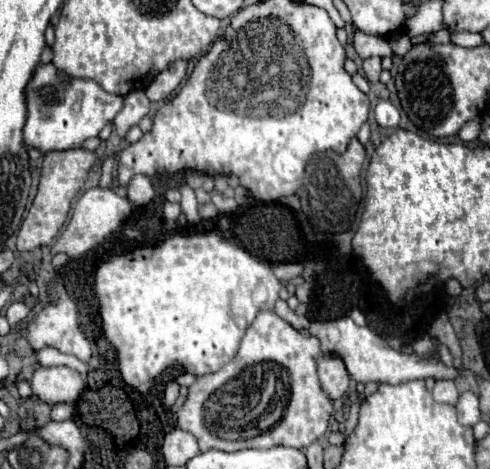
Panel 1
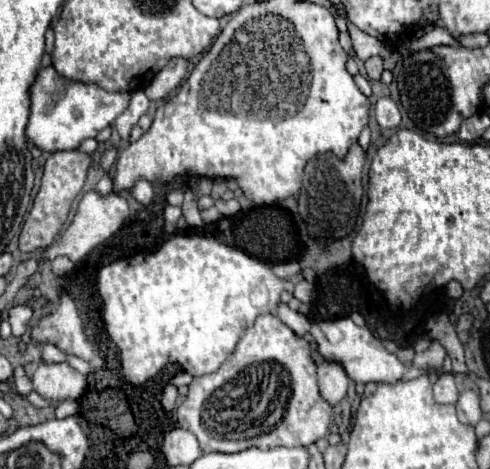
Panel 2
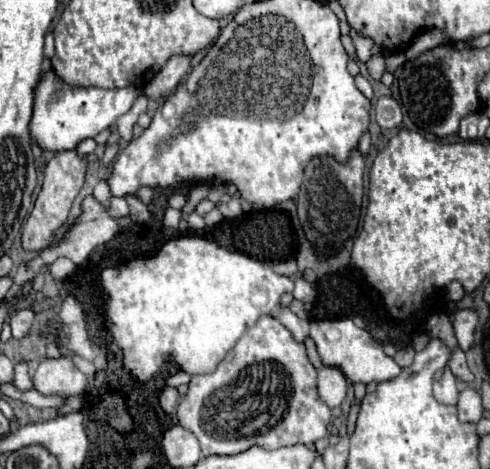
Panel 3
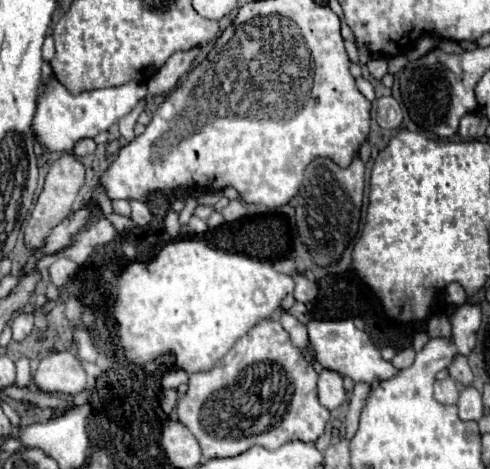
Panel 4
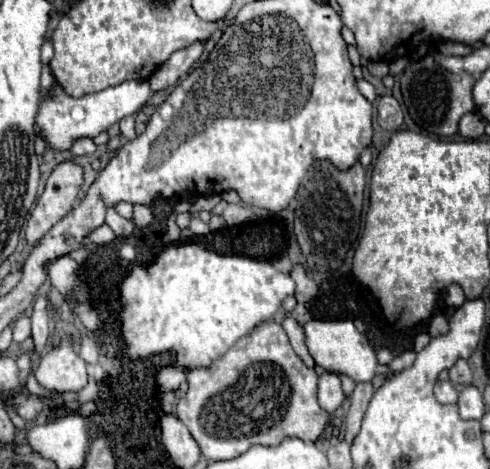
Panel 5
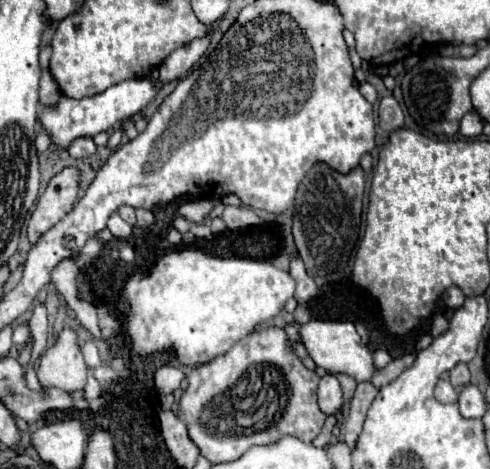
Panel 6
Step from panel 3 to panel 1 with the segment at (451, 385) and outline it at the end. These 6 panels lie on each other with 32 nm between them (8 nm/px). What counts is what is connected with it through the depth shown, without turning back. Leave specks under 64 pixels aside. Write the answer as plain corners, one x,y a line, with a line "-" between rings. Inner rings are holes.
438,380
434,384
434,390
432,390
432,396
436,402
440,404
456,404
458,400
458,390
454,386
452,380

